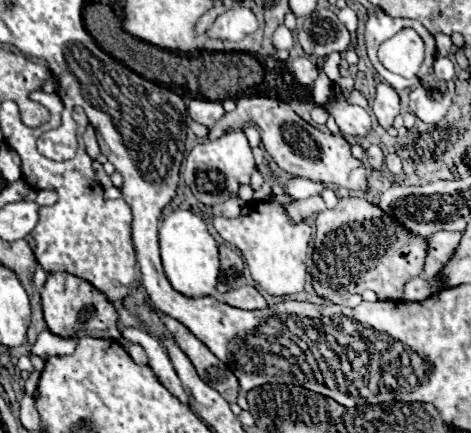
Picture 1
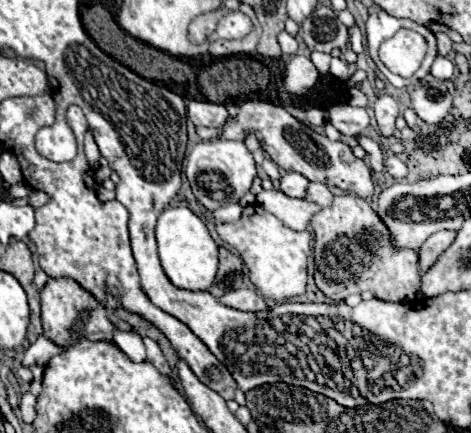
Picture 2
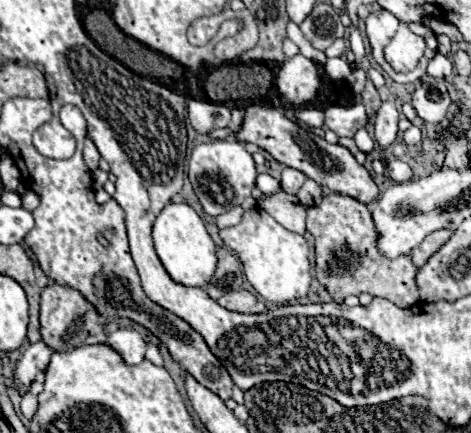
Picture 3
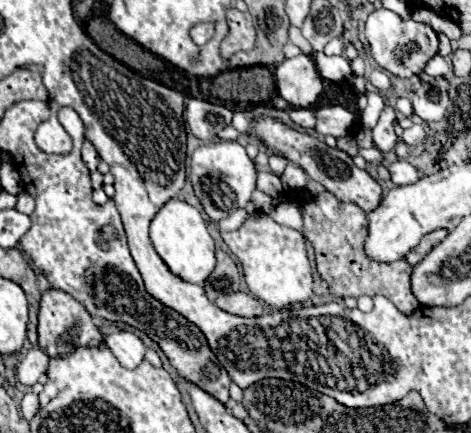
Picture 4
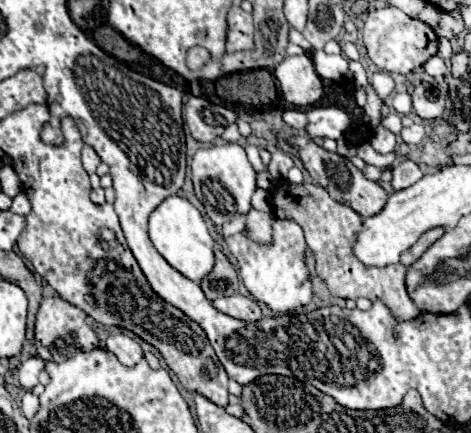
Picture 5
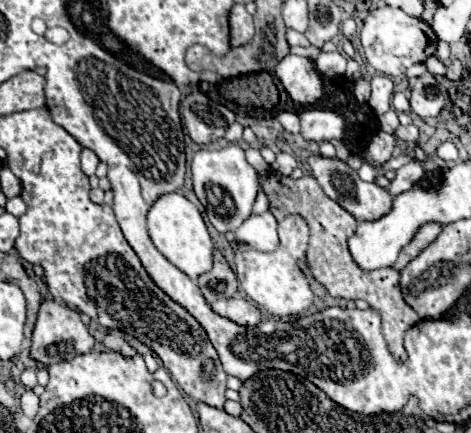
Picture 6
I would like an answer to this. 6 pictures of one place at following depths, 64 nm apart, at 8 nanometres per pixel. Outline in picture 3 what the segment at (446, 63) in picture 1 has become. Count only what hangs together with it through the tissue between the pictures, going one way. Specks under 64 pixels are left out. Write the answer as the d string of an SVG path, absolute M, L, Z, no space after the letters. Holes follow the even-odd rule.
M436 54L428 64L428 74L434 78L448 78L452 74L452 62L446 56Z

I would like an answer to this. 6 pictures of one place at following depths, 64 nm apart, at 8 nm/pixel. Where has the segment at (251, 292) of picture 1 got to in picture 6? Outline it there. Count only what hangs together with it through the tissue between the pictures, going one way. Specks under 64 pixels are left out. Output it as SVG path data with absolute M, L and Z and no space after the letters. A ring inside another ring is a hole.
M228 298L228 300L216 300L212 304L212 310L240 326L254 328L260 324L260 312L258 306L244 298Z

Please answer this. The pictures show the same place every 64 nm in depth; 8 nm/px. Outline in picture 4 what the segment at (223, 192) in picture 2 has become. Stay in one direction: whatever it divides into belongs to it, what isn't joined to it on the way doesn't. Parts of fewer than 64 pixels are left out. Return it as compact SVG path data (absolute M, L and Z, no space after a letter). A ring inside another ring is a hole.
M212 142L194 150L190 158L190 180L206 214L220 222L232 210L244 208L256 188L256 166L238 142Z

